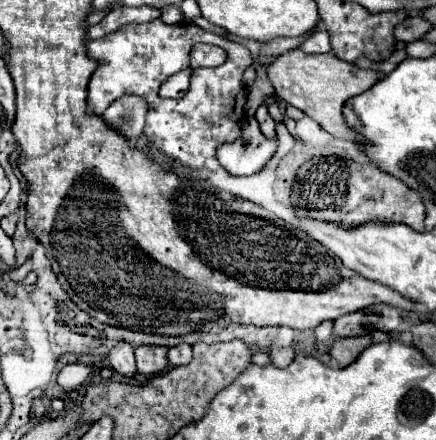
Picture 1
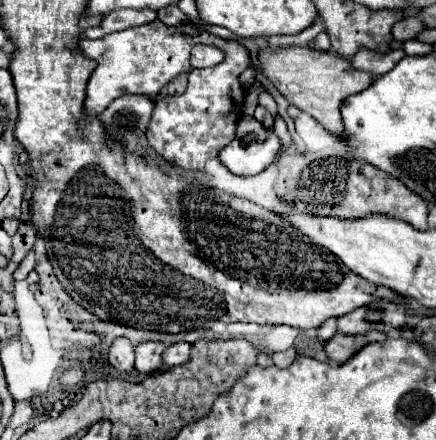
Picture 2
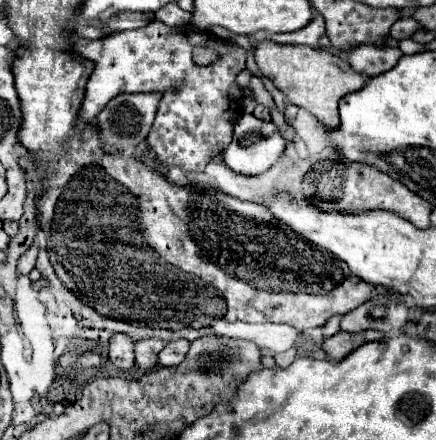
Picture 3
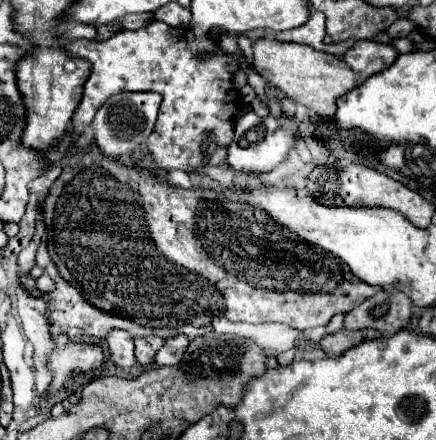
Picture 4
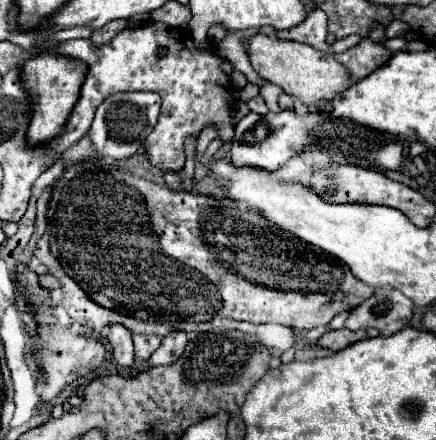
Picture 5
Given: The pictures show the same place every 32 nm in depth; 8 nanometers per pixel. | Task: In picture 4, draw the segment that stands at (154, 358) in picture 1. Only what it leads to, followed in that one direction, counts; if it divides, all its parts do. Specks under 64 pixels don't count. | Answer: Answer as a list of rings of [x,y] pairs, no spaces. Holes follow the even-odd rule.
[[[148,336],[148,338],[134,338],[136,344],[136,360],[140,366],[150,366],[154,362],[154,356],[158,348],[164,344],[162,338]]]

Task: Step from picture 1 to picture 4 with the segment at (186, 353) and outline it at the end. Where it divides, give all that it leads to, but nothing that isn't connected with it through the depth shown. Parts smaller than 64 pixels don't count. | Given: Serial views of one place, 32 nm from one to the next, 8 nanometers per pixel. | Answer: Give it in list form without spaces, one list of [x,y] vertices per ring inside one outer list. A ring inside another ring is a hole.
[[[178,336],[178,338],[166,340],[166,344],[156,354],[154,364],[158,364],[158,366],[174,366],[174,364],[178,364],[178,360],[184,358],[184,352],[188,348],[188,342],[190,340],[186,336]]]

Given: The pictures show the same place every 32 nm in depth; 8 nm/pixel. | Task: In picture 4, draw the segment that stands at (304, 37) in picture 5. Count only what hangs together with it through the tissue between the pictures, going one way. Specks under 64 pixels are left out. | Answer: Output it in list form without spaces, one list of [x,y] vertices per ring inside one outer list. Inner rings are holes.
[[[312,10],[310,20],[302,28],[288,30],[288,32],[278,32],[272,38],[278,40],[278,42],[298,42],[298,44],[306,44],[306,46],[312,46],[314,50],[324,50],[324,52],[337,56],[344,54],[356,43],[354,38],[350,38],[350,40],[341,43],[342,47],[336,47],[335,44],[324,44],[322,42],[324,36],[326,36],[324,22],[326,22],[324,14],[318,12],[318,10]]]

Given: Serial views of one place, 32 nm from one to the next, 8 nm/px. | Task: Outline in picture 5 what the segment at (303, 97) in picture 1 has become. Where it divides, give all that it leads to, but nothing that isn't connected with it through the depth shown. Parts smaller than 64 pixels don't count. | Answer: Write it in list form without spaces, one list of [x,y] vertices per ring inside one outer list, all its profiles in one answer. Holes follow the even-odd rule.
[[[256,34],[248,42],[250,42],[252,68],[266,82],[272,82],[280,86],[282,92],[300,98],[300,102],[306,104],[310,110],[332,112],[332,98],[352,86],[350,72],[332,54],[320,52],[308,44],[270,38],[266,34]]]

